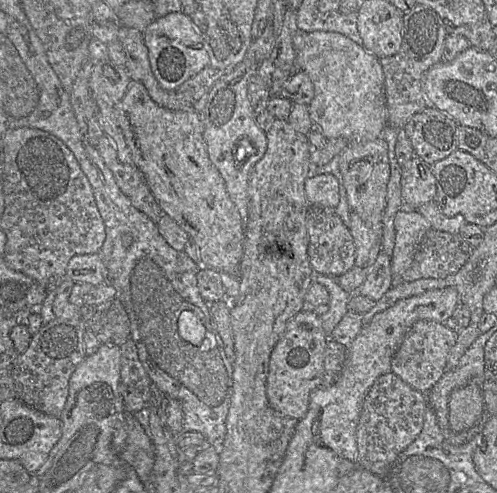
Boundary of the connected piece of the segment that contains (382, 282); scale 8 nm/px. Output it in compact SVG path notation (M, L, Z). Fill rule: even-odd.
M381 251L358 293L377 302L391 287L393 275L390 263L390 257Z

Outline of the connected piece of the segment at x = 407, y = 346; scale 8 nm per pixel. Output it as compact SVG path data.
M432 320L415 322L391 360L391 372L413 389L427 394L444 374L449 352L456 343L457 336L458 333L443 323Z

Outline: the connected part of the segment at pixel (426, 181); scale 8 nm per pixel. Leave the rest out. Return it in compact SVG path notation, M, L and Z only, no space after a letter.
M414 155L401 171L402 209L417 210L422 204L435 200L436 180L432 165Z

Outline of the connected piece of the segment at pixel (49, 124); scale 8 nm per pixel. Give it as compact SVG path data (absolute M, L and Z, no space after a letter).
M60 80L46 82L52 94L62 99L51 99L52 105L40 113L43 119L28 123L29 128L46 131L60 139L74 154L86 175L99 213L105 224L106 238L99 254L107 269L107 283L116 289L118 298L129 317L130 339L137 347L139 359L156 389L165 396L177 399L182 406L182 431L201 433L209 445L218 445L226 435L226 418L233 394L233 363L225 354L223 343L213 327L209 305L201 296L196 275L200 265L184 251L172 248L161 236L157 224L145 213L136 209L130 199L120 190L111 170L106 166L97 149L83 136L69 94Z

